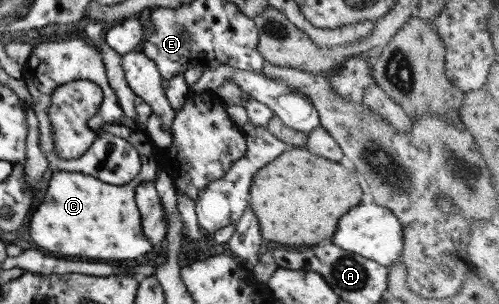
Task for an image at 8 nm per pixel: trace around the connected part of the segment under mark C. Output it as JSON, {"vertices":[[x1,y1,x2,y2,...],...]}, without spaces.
{"vertices":[[102,124,100,131,114,134,134,146,139,154,140,168,130,182,122,186,100,182,88,174,74,171,53,172,40,202,32,208,27,234,39,249,80,256,88,260,130,260,147,255,152,246,141,234,141,220,134,203,134,189,140,181,152,181,158,173,154,159,156,146,146,132,139,127,129,128,122,124]]}

